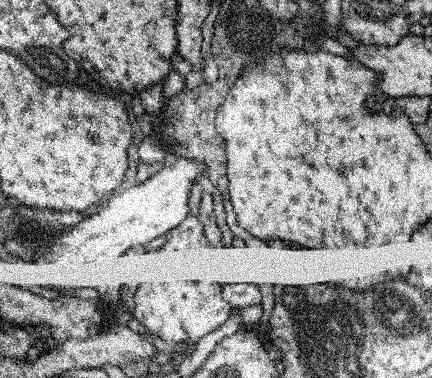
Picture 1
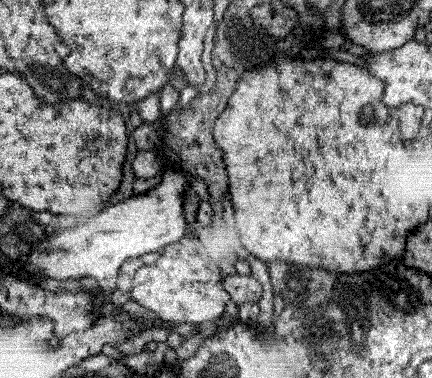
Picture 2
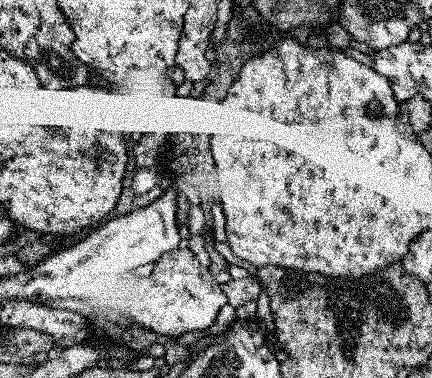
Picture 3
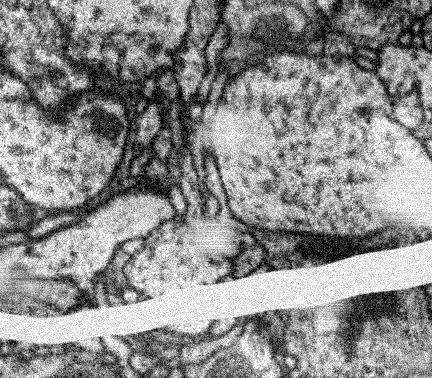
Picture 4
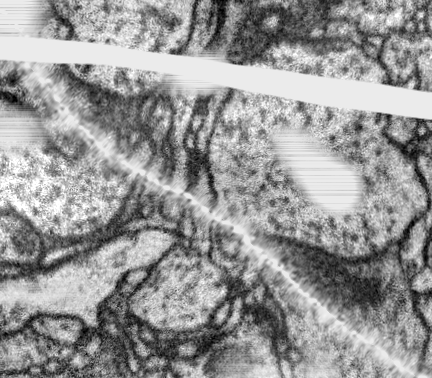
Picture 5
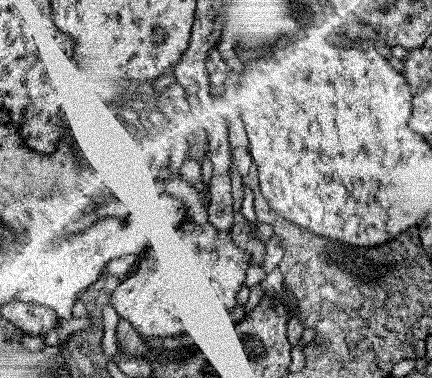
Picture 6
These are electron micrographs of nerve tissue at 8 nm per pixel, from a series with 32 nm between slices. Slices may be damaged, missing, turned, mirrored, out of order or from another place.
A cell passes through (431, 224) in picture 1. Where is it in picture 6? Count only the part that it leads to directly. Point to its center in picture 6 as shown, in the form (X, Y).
(431, 228)

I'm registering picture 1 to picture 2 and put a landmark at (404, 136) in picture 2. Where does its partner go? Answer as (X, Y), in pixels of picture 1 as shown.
(412, 121)

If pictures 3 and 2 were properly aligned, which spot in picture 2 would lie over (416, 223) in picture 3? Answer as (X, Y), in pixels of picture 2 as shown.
(409, 213)

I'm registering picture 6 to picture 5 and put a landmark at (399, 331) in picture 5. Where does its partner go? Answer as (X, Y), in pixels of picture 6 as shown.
(427, 300)

